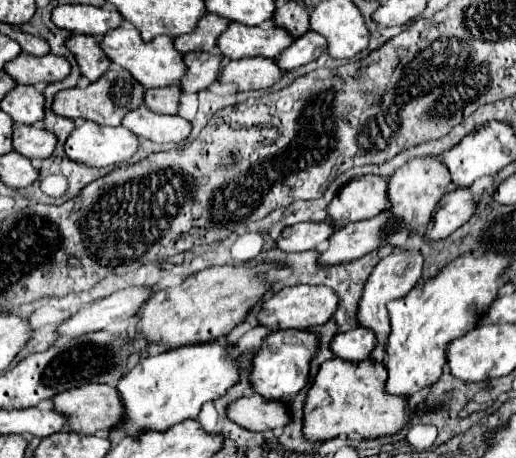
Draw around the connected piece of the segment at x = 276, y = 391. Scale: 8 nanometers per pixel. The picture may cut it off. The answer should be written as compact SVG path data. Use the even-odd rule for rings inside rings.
M278 330L268 338L264 338L262 348L254 358L254 368L250 374L254 392L270 400L286 400L298 394L308 382L310 362L314 360L316 350L318 350L318 336L310 330Z

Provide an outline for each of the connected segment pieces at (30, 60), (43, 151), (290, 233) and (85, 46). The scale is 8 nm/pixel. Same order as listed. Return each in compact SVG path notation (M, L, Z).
M20 54L14 60L6 62L2 68L18 84L40 84L40 82L58 82L70 74L70 64L66 58L46 54L40 58Z
M14 126L12 148L14 152L32 158L48 158L56 146L56 136L40 126Z
M330 218L320 222L300 222L294 226L288 226L282 236L278 238L276 246L284 252L304 252L312 250L320 244L324 244L330 234L336 230L334 222Z
M84 34L70 36L66 40L66 48L74 54L80 74L90 82L98 80L110 68L110 60L102 54L98 42L92 36L84 36Z

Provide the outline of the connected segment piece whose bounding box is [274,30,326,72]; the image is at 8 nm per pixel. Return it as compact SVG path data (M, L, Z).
M310 30L304 36L296 38L290 44L290 48L286 48L286 52L282 52L278 58L274 58L274 62L282 72L290 72L298 66L304 66L304 64L316 60L324 52L326 52L326 40L320 34Z

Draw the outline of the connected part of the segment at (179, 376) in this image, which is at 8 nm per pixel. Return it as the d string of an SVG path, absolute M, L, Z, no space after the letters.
M226 340L216 342L202 342L182 348L172 348L156 356L148 356L140 360L130 372L122 376L118 382L118 392L124 402L124 424L120 428L126 430L128 436L138 436L140 430L152 428L152 430L166 430L186 418L196 418L200 414L200 408L204 402L214 402L220 396L224 396L232 386L240 382L240 362L238 356L232 356L234 344L228 344Z

